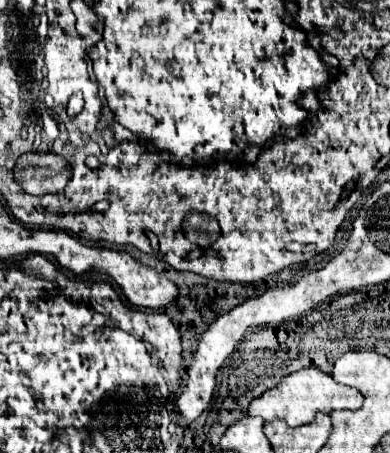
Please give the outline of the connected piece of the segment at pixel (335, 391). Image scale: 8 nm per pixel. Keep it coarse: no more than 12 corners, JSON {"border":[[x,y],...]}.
{"border":[[303,368],[249,404],[247,414],[291,428],[317,412],[359,410],[363,396]]}

